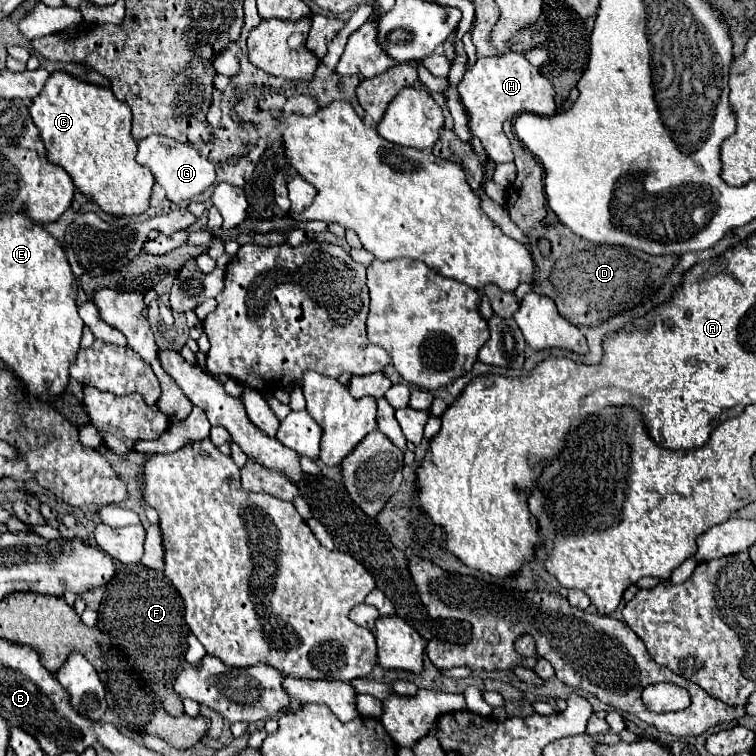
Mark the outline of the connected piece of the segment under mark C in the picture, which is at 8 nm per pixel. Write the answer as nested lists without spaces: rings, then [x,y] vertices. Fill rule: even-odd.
[[[53,71],[45,89],[33,99],[29,113],[47,145],[49,161],[63,167],[77,189],[111,215],[139,215],[149,207],[155,179],[137,165],[137,143],[131,135],[131,109],[115,99],[111,87],[81,81]]]

